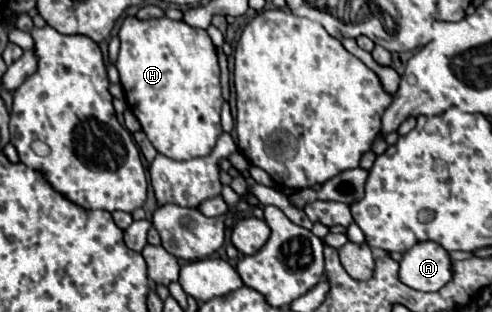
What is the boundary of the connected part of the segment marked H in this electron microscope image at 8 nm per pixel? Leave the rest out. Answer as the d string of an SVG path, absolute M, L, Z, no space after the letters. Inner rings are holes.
M128 16L118 32L120 36L120 54L116 68L120 72L120 82L126 92L126 100L142 124L144 134L152 146L174 160L190 160L210 154L218 136L222 134L220 126L220 108L224 104L220 92L220 68L216 60L216 48L206 30L186 26L186 22L170 18L138 20Z

